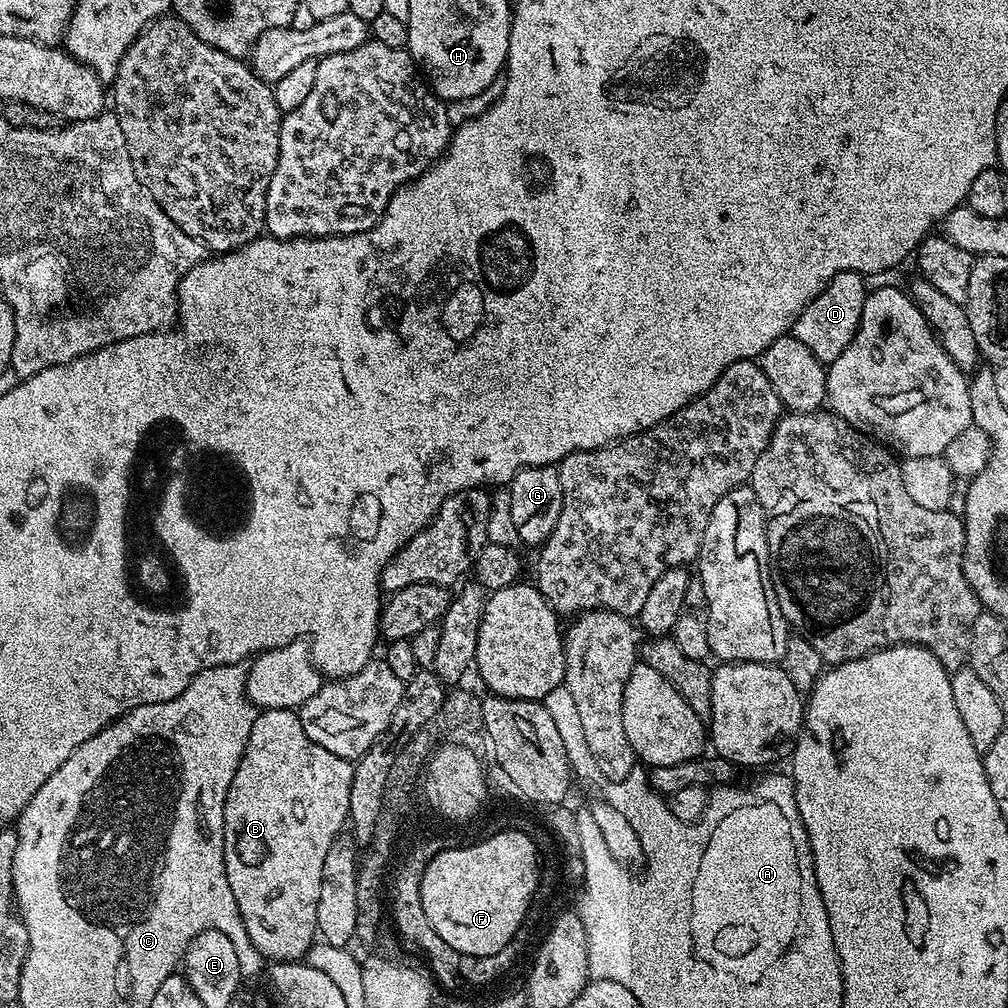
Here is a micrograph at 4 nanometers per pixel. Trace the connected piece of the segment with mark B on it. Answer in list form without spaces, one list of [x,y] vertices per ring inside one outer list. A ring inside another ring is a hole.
[[[266,708],[257,715],[254,726],[250,730],[250,738],[246,742],[246,750],[230,782],[230,790],[224,803],[224,861],[226,862],[226,878],[230,882],[230,890],[234,892],[234,902],[238,902],[238,914],[242,914],[246,934],[250,934],[250,942],[254,942],[260,955],[269,961],[303,961],[308,955],[309,948],[317,939],[316,919],[318,918],[318,890],[322,890],[322,858],[326,858],[326,850],[330,850],[330,846],[338,839],[338,835],[343,833],[340,831],[346,828],[352,770],[353,765],[349,761],[338,758],[338,754],[330,754],[330,750],[322,750],[318,742],[310,742],[310,738],[306,738],[306,730],[302,730],[300,717],[293,709]]]

